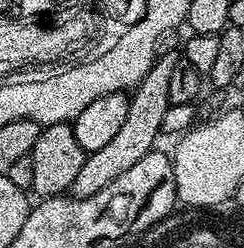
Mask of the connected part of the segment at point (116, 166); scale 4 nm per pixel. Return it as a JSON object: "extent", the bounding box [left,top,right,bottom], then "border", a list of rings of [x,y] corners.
{"extent":[70,52,180,200],"border":[[[165,52],[156,59],[155,65],[147,71],[145,78],[141,78],[141,82],[130,93],[129,114],[121,130],[117,130],[113,142],[109,142],[109,146],[101,146],[101,150],[90,153],[85,166],[81,166],[81,171],[77,173],[77,178],[73,178],[70,195],[74,199],[80,200],[89,198],[93,194],[101,194],[101,190],[105,190],[109,182],[121,178],[125,170],[130,170],[136,162],[141,162],[141,158],[145,158],[145,154],[149,154],[156,147],[155,139],[163,132],[165,110],[169,110],[172,104],[169,98],[169,81],[173,70],[180,62],[180,57],[176,53],[174,56],[171,52]]]}

